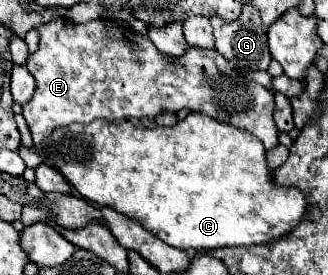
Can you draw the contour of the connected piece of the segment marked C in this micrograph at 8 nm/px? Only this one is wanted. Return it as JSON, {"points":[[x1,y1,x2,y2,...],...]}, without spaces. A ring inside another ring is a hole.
{"points":[[189,114,185,120,179,120,179,124,175,124,173,128,141,128,141,126,133,126,131,122,107,122,107,120,95,120,91,124,71,124,71,126,65,126,65,128,59,128,59,130,53,130,53,136,49,138,49,144,47,144,47,150,37,150,37,148,31,148,31,150,25,150,23,146,19,148,19,154,23,158,23,162,27,164,27,168,37,168,39,164,55,164,59,172,63,172,63,176,77,188,77,192,99,204,99,206,111,206,135,220,139,220,151,234,155,234,157,238,161,238,163,242,171,244,173,248,181,248,181,250,213,250,213,248,223,248,223,246,253,246,253,244,269,244,277,238,283,238,285,234,293,232,297,228,297,224,301,222,303,214,307,212,307,206,309,206,309,196,299,190,299,188,293,188,293,186,277,186,275,180,273,180,273,172,269,170,267,166,267,154,265,154,265,148,263,144,251,134,251,132,245,132,245,130,239,130,235,126,227,126,227,124,221,124,205,114]]}

